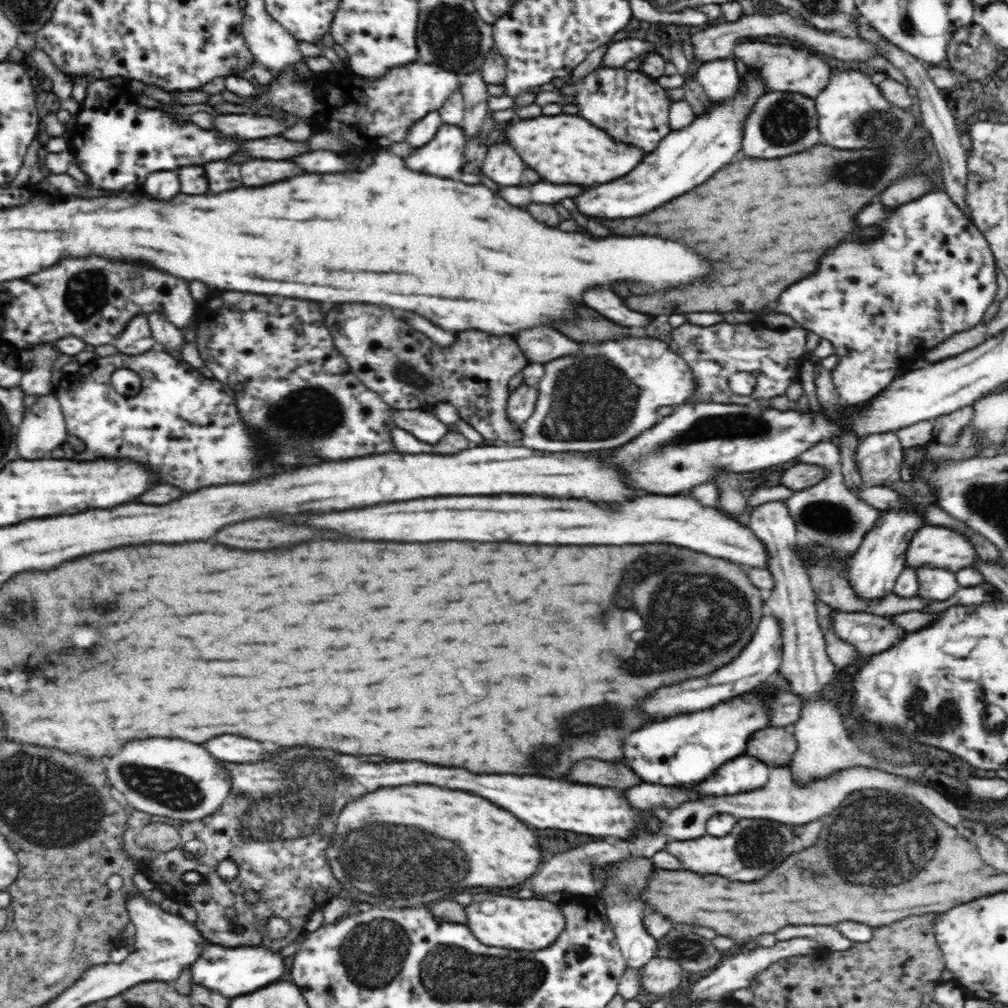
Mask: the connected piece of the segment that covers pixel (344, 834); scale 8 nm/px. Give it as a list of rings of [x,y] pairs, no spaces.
[[[434,784],[380,788],[350,802],[338,814],[325,853],[331,871],[343,886],[345,895],[365,906],[381,905],[396,910],[429,905],[432,900],[440,900],[446,892],[452,894],[466,886],[514,886],[536,874],[540,866],[538,840],[532,830],[528,830],[516,816],[470,792],[446,790]]]

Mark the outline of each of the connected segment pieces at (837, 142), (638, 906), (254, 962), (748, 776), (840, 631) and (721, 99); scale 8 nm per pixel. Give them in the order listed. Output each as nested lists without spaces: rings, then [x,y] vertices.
[[[853,69],[834,70],[829,78],[829,83],[818,96],[814,98],[818,115],[818,130],[820,130],[820,142],[830,144],[842,150],[854,150],[862,146],[854,146],[854,138],[858,136],[858,130],[852,132],[852,124],[856,126],[858,120],[862,120],[866,114],[882,112],[890,108],[888,102],[880,92],[879,86],[874,84],[870,76]]]
[[[628,858],[628,868],[626,872],[620,874],[610,874],[610,882],[604,888],[602,896],[596,896],[606,907],[606,915],[608,915],[608,926],[612,926],[614,935],[616,935],[616,943],[620,947],[621,954],[626,960],[627,968],[640,970],[648,961],[657,957],[658,943],[651,934],[646,932],[643,925],[643,916],[648,913],[645,905],[638,899],[638,890],[642,890],[646,886],[646,876],[650,874],[654,866],[650,860],[644,858]]]
[[[211,943],[204,948],[201,958],[191,964],[191,979],[194,985],[219,992],[231,1000],[280,980],[282,974],[288,974],[288,968],[288,959],[265,946],[226,948]]]
[[[740,755],[722,764],[704,782],[684,787],[700,791],[702,796],[724,796],[750,792],[762,788],[770,780],[771,767],[752,755]]]
[[[834,609],[829,614],[829,620],[834,632],[865,656],[892,648],[907,634],[888,617],[872,613],[847,613]]]
[[[734,58],[701,63],[694,78],[702,85],[708,98],[720,104],[732,100],[740,84]]]

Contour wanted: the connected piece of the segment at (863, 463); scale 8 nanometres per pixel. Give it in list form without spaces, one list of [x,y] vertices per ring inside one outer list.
[[[895,432],[874,433],[857,444],[855,463],[866,484],[882,486],[901,480],[903,446]]]

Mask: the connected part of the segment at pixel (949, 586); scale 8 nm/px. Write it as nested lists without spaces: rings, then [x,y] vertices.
[[[933,566],[915,568],[918,577],[918,596],[931,602],[948,600],[961,587],[953,572]]]

